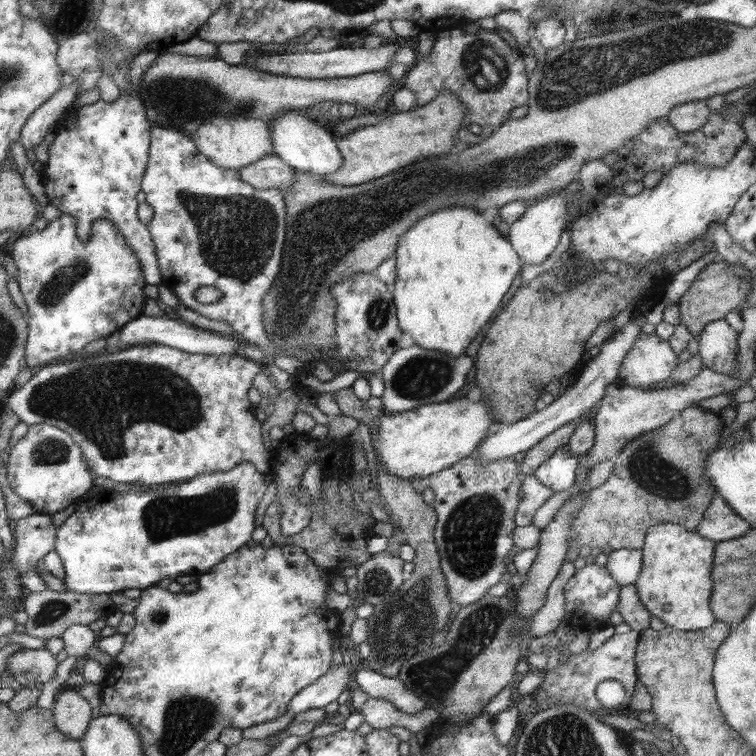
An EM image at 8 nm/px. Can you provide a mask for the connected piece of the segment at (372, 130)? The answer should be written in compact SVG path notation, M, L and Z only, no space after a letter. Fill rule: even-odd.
M441 90L438 97L421 108L390 114L373 126L355 128L351 133L336 137L339 154L344 161L337 171L321 178L334 186L358 186L402 169L419 158L452 153L453 140L458 136L463 115L463 104L457 102L451 92Z

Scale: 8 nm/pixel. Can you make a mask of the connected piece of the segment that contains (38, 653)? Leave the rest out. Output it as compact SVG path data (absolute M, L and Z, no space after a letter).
M45 647L24 649L11 653L6 659L6 670L19 685L45 684L54 678L58 666L55 656Z

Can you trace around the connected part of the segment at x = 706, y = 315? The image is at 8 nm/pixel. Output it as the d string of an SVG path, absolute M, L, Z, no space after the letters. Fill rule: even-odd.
M725 260L712 261L695 275L687 290L679 297L676 305L680 322L687 326L692 336L698 336L709 322L724 319L732 308L741 308L741 304L751 293L751 272L739 264L727 264Z

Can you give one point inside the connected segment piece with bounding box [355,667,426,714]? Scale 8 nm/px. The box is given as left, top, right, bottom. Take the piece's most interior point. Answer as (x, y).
(391, 690)

